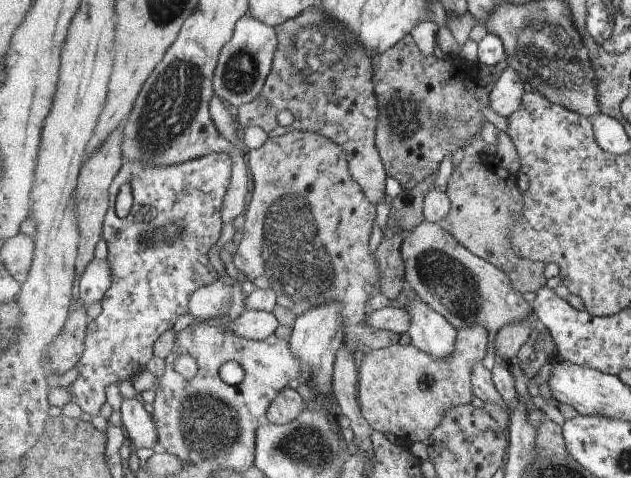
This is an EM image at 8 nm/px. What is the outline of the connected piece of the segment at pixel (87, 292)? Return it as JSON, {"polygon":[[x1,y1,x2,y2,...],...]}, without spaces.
{"polygon":[[108,255,104,259,94,258,86,268,84,275,80,277,77,295,86,306,100,302,106,292,111,289,114,281,115,277]]}

